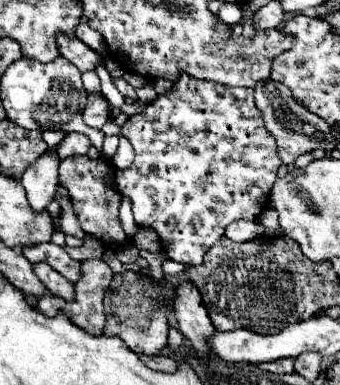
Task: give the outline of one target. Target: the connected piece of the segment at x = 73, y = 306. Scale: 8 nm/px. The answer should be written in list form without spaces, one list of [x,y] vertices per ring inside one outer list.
[[[86,260],[81,263],[81,280],[74,284],[75,300],[64,300],[58,298],[54,294],[44,294],[44,296],[36,296],[38,298],[38,308],[46,314],[46,316],[54,316],[58,312],[66,312],[70,314],[72,322],[76,322],[78,326],[82,326],[84,330],[88,330],[90,334],[102,334],[106,316],[104,316],[104,306],[102,306],[102,296],[104,290],[108,288],[112,280],[112,270],[104,260]]]

